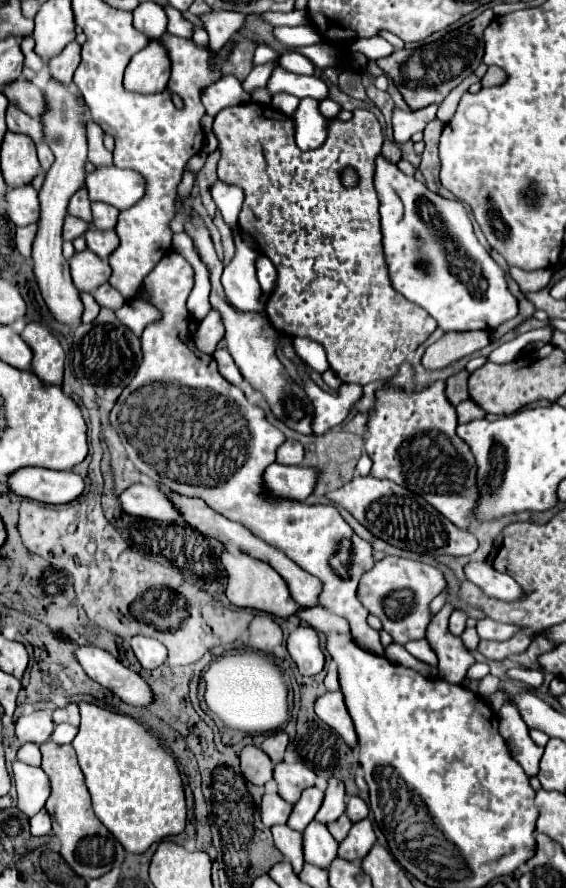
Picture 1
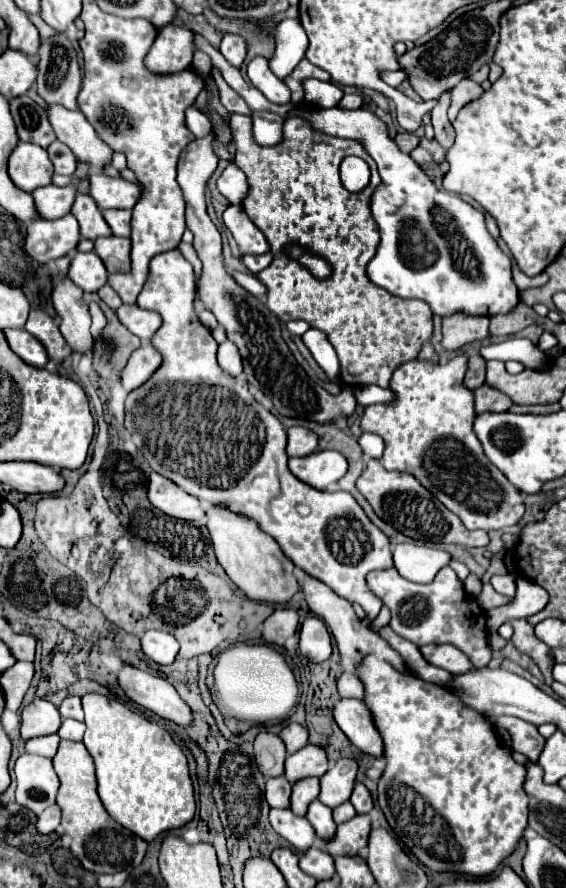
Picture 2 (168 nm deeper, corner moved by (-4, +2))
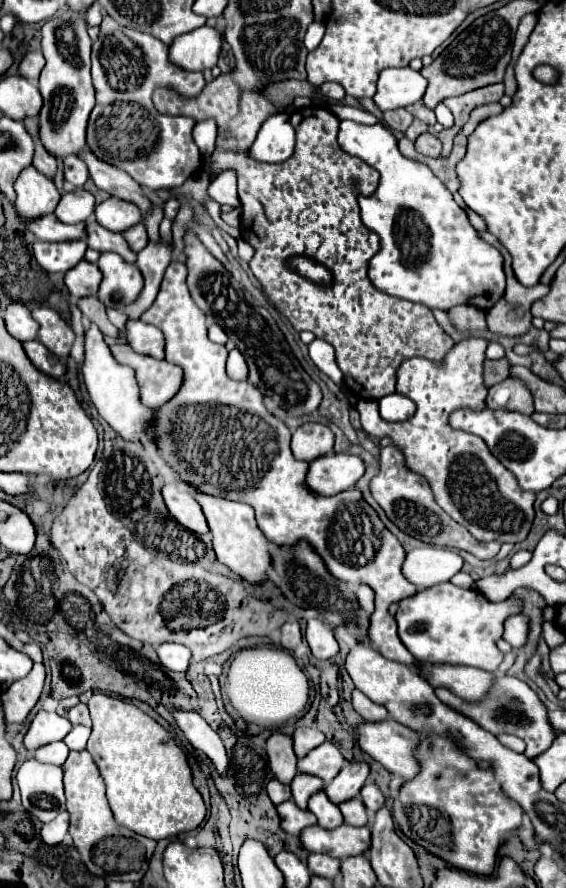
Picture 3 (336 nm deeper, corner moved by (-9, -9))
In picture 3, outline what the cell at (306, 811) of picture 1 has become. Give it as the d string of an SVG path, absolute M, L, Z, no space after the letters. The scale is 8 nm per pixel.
M297 773L293 783L291 783L291 791L293 791L293 801L305 809L307 807L307 801L313 793L319 791L319 781L315 775L307 775L307 773Z

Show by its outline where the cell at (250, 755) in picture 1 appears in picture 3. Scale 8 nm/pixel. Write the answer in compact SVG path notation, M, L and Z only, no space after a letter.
M273 733L267 739L267 755L273 775L289 785L297 773L297 755L293 751L293 739L283 733Z

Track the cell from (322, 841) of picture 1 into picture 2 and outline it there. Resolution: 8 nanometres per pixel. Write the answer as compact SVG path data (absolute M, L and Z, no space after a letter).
M316 800L316 802L312 802L306 818L308 818L308 822L312 824L312 828L316 832L318 844L324 848L324 844L328 840L332 840L334 834L336 834L336 824L332 820L332 810L326 808L326 806L322 806L322 802Z

